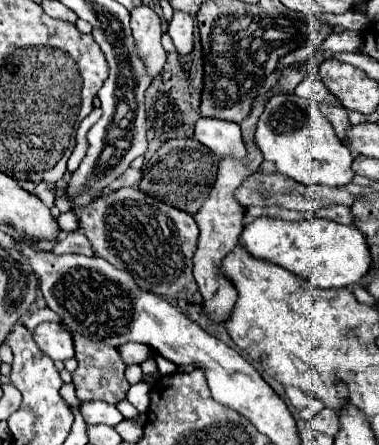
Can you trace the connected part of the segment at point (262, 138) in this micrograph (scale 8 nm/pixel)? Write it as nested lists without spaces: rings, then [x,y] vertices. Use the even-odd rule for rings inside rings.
[[[275,95],[267,101],[259,117],[255,143],[267,161],[277,165],[277,171],[305,185],[341,187],[353,179],[353,157],[349,147],[337,139],[327,117],[309,99],[297,95]]]

